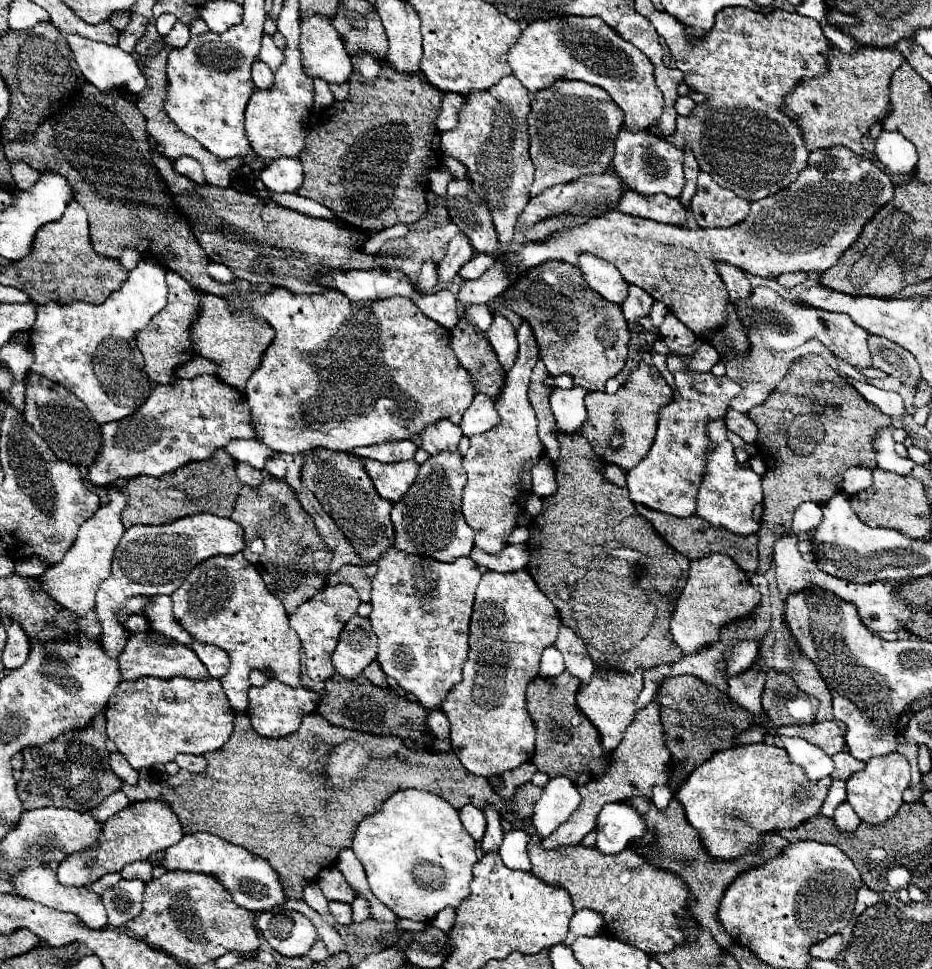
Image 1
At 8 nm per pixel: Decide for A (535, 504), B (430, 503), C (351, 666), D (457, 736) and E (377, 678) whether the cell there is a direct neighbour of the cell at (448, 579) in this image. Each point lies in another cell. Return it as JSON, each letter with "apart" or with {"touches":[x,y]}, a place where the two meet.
{"A":"apart","B":{"touches":[429,556]},"C":{"touches":[376,636]},"D":{"touches":[467,642]},"E":{"touches":[381,668]}}

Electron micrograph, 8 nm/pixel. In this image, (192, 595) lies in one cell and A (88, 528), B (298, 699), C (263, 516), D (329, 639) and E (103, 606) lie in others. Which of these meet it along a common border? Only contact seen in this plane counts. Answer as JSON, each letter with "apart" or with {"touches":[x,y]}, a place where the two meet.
{"A":"apart","B":{"touches":[286,683]},"C":{"touches":[265,583]},"D":{"touches":[298,638]},"E":{"touches":[200,562]}}

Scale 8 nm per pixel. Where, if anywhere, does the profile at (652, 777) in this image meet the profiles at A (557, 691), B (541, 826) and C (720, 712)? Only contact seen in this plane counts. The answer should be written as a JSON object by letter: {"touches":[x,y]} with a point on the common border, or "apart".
{"A":{"touches":[608,767]},"B":{"touches":[569,816]},"C":{"touches":[664,729]}}

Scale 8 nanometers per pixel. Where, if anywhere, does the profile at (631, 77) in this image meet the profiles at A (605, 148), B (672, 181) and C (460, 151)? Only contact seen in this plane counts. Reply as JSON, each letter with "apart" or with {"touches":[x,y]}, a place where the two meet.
{"A":{"touches":[590,84]},"B":{"touches":[636,129]},"C":{"touches":[522,84]}}

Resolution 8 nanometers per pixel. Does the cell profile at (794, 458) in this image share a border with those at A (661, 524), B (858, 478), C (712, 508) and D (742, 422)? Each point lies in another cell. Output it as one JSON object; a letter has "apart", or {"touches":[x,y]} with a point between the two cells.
{"A":{"touches":[757,552]},"B":{"touches":[849,468]},"C":{"touches":[762,504]},"D":{"touches":[756,427]}}

